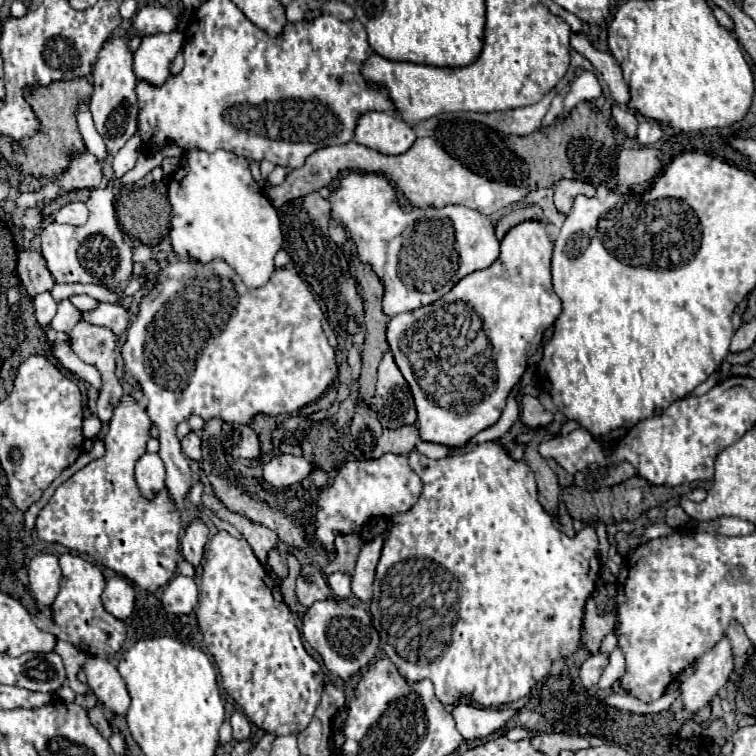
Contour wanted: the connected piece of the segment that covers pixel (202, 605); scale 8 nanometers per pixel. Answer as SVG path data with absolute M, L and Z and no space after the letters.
M224 530L210 538L202 562L202 584L198 590L196 616L204 634L206 650L216 660L222 686L240 704L244 714L268 734L300 734L312 718L310 712L315 712L320 702L324 674L320 664L306 652L294 624L294 616L284 604L278 586L268 578L264 566L258 562L246 540L234 538Z

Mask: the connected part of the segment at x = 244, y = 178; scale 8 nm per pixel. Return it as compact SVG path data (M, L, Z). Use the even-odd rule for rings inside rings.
M224 150L214 154L186 152L184 170L174 174L168 200L172 206L168 238L178 256L202 264L224 260L240 274L248 288L268 284L274 272L274 256L284 238L278 214L252 178L248 160Z

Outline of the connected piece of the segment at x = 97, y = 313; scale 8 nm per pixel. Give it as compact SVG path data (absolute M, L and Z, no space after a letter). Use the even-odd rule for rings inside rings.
M100 304L96 310L84 312L82 318L96 326L108 326L116 334L124 332L128 326L128 310L124 306L114 306L114 304Z

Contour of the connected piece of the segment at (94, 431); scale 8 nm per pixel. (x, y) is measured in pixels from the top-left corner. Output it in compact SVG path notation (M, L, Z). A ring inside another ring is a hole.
M91 415L90 417L85 418L82 426L84 438L94 438L100 432L101 427L102 422L95 415Z

